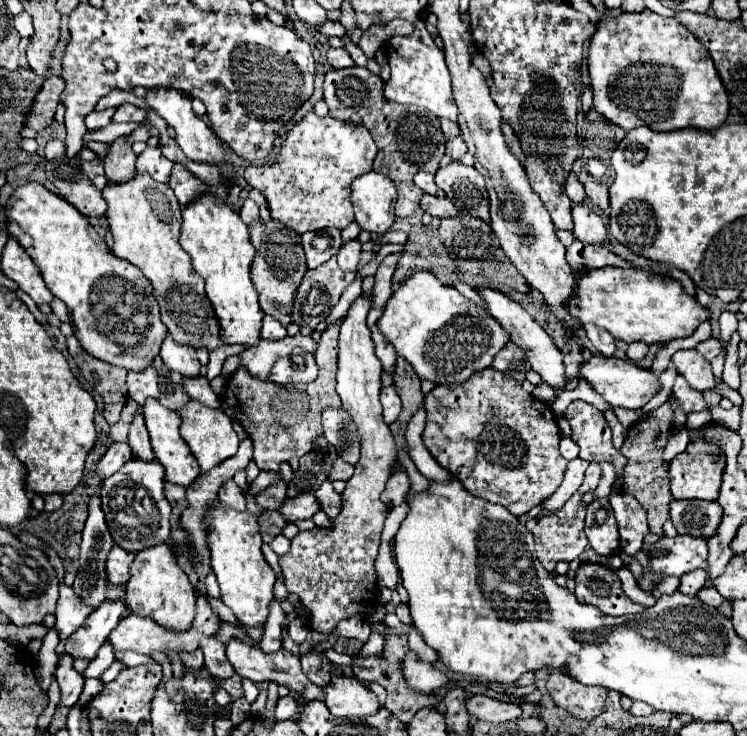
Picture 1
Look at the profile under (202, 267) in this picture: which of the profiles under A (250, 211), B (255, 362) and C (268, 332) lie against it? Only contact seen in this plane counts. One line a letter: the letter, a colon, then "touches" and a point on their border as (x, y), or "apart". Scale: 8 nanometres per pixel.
A: touches (243, 220)
B: touches (254, 344)
C: touches (260, 326)

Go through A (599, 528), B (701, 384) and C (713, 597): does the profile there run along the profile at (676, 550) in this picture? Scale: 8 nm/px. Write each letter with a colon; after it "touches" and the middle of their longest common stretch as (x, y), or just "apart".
A: apart
B: apart
C: apart

